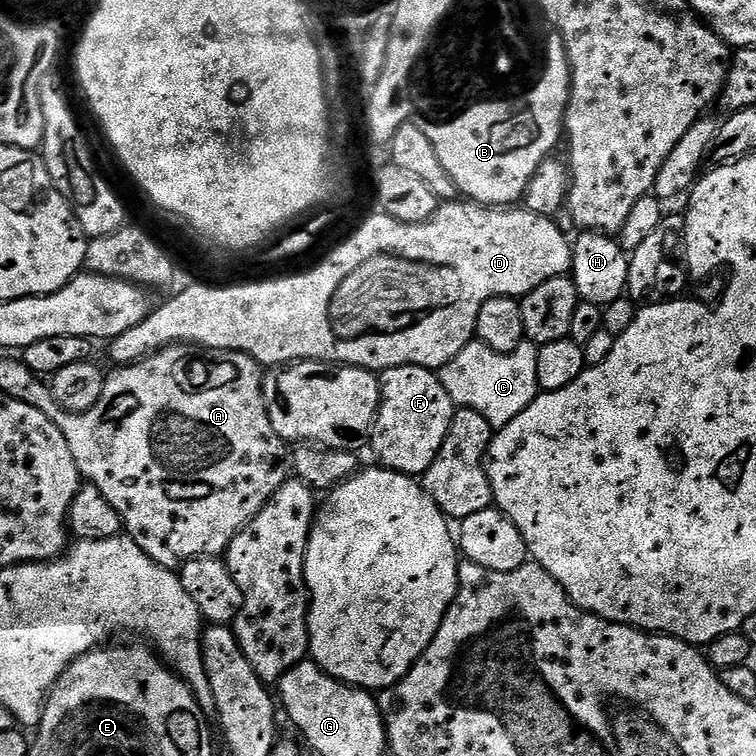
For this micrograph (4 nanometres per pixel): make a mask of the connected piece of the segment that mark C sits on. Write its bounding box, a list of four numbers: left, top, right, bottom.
[438,342,540,430]

